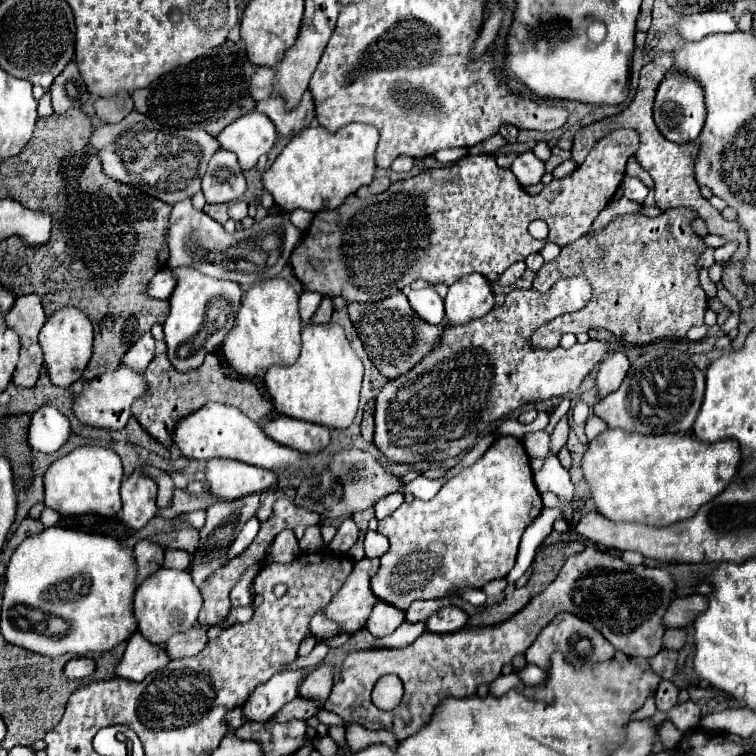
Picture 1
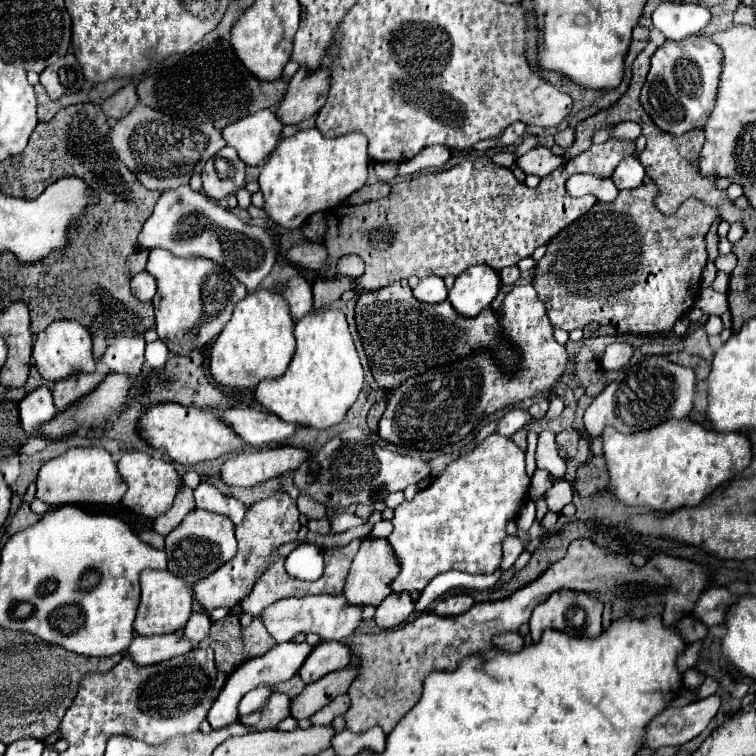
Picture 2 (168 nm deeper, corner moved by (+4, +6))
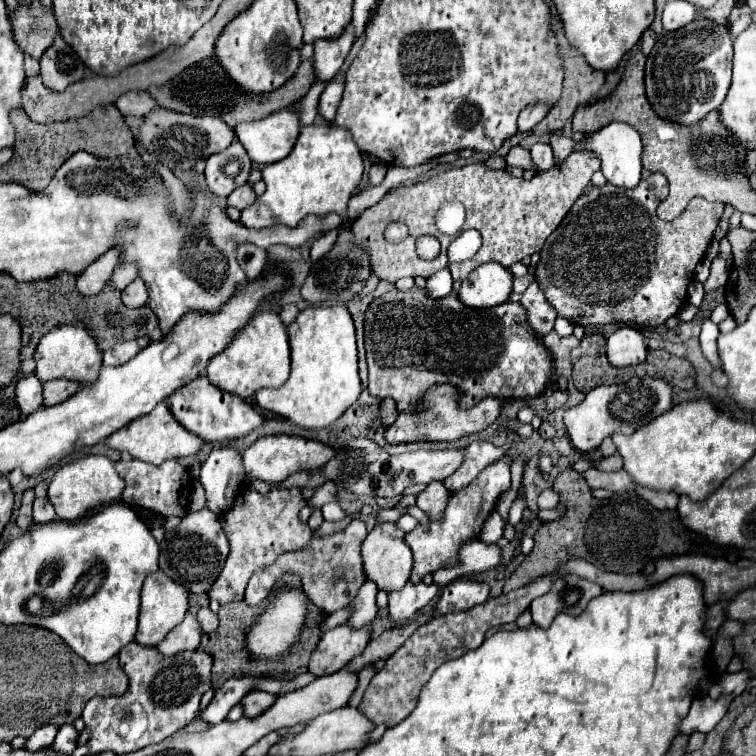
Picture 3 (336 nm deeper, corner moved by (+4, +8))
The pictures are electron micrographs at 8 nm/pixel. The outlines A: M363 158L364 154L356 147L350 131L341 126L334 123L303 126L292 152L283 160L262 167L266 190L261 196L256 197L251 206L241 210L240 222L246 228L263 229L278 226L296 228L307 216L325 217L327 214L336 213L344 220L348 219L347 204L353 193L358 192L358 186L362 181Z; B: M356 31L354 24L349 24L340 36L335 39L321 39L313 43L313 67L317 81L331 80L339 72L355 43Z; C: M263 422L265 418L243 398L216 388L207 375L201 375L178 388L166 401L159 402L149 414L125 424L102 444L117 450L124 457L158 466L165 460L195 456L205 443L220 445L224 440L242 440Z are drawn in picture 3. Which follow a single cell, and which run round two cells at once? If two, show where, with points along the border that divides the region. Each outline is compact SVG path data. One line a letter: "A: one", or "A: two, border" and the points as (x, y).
A: one
B: one
C: two, border (165, 401), (171, 415), (182, 426), (205, 442)

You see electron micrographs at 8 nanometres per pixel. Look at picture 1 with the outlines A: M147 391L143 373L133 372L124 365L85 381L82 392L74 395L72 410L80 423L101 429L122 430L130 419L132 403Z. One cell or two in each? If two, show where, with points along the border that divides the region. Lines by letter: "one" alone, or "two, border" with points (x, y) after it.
A: one

